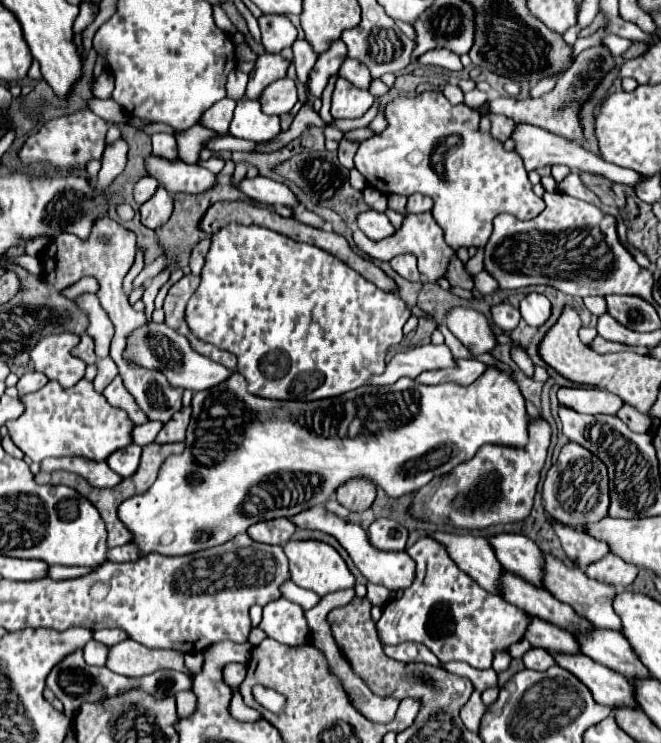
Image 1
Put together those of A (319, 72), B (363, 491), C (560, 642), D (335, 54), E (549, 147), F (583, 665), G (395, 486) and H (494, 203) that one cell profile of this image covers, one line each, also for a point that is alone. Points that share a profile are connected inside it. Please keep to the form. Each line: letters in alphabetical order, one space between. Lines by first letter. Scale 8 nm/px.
A D
B
C
E
F
G
H

